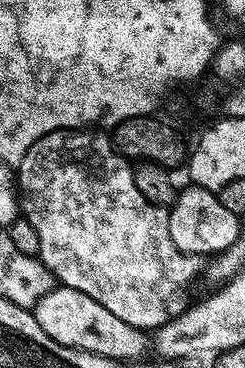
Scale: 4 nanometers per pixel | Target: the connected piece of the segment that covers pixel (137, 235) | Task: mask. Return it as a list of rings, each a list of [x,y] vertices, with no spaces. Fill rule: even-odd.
[[[98,129],[53,131],[40,137],[40,141],[36,141],[36,145],[32,145],[32,149],[28,149],[28,153],[24,153],[24,157],[16,164],[16,190],[20,196],[20,211],[32,225],[32,229],[36,229],[36,233],[40,236],[38,255],[43,265],[54,274],[55,280],[61,286],[80,289],[80,293],[88,293],[88,297],[92,297],[92,301],[100,301],[100,305],[104,305],[104,309],[109,309],[115,317],[120,317],[120,321],[124,321],[128,325],[139,329],[147,329],[146,327],[157,329],[172,318],[172,311],[169,311],[166,306],[193,281],[194,274],[198,271],[199,260],[193,255],[186,255],[178,248],[176,241],[172,241],[169,210],[165,206],[153,203],[148,197],[144,197],[144,193],[140,193],[140,189],[136,189],[131,160],[118,150],[115,140],[111,136],[109,139],[102,131],[94,130]]]

